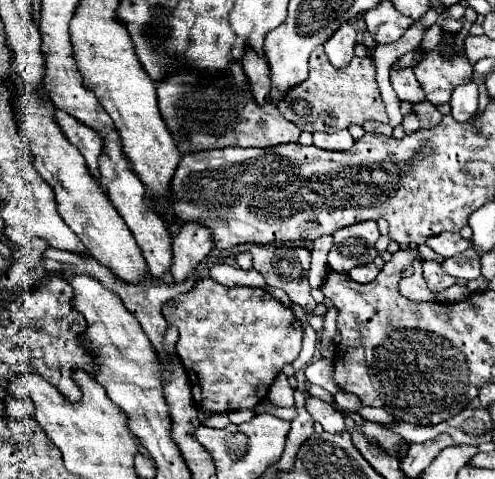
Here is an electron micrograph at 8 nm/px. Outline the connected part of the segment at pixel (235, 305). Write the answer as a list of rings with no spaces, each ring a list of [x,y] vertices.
[[[201,279],[189,293],[163,303],[161,311],[167,323],[179,327],[177,357],[187,371],[193,401],[205,413],[231,413],[263,403],[283,365],[293,363],[301,349],[301,321],[263,289],[223,287],[213,279]]]

